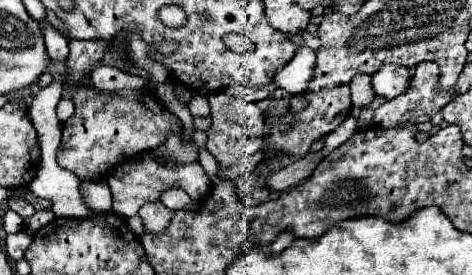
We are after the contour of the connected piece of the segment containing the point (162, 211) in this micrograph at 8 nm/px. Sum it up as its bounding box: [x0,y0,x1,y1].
[137,201,173,233]

